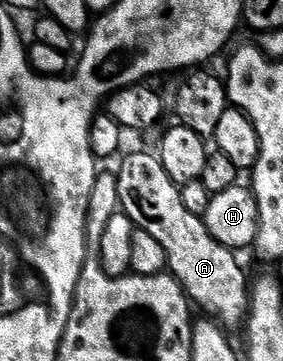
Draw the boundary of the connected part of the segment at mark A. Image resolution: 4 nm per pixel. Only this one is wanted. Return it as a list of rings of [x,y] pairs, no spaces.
[[[153,152],[150,153],[130,153],[126,158],[121,158],[122,166],[116,169],[118,175],[118,190],[120,199],[118,200],[121,212],[129,215],[132,223],[137,228],[148,231],[148,235],[155,237],[164,247],[167,270],[182,284],[182,290],[190,298],[195,306],[203,309],[207,318],[213,319],[227,331],[233,329],[241,330],[246,324],[246,314],[250,312],[250,287],[251,282],[246,281],[246,273],[242,270],[242,265],[238,262],[239,254],[233,249],[224,247],[208,231],[203,218],[192,215],[192,211],[187,211],[184,207],[182,190],[172,179],[168,179],[168,171],[160,163],[160,159]]]

